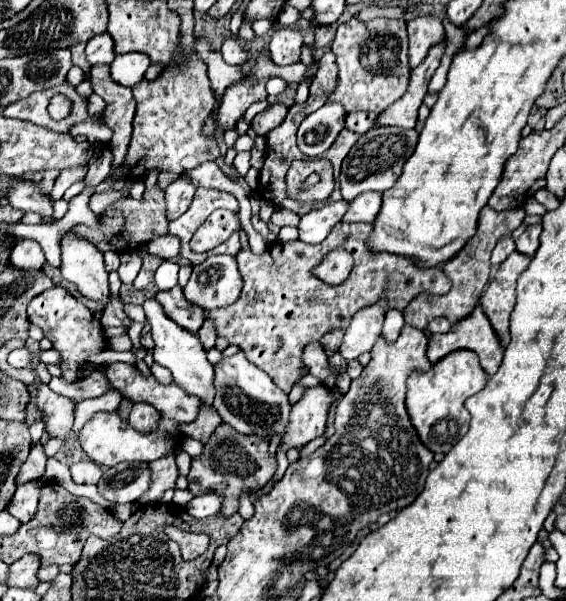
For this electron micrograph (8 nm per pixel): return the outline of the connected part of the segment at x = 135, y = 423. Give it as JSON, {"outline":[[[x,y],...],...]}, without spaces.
{"outline":[[[139,402],[133,406],[131,410],[131,416],[129,416],[129,426],[137,432],[143,432],[143,434],[151,434],[157,430],[159,426],[159,420],[161,420],[161,414],[147,402]]]}

